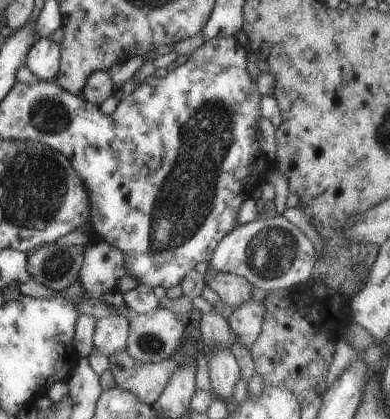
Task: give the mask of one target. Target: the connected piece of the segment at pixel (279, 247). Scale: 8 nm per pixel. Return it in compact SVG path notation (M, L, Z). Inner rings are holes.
M283 214L267 219L257 216L248 223L237 224L223 237L215 246L208 268L244 277L251 287L259 287L266 292L283 289L306 280L311 273L316 251L310 240L309 235L287 221Z

